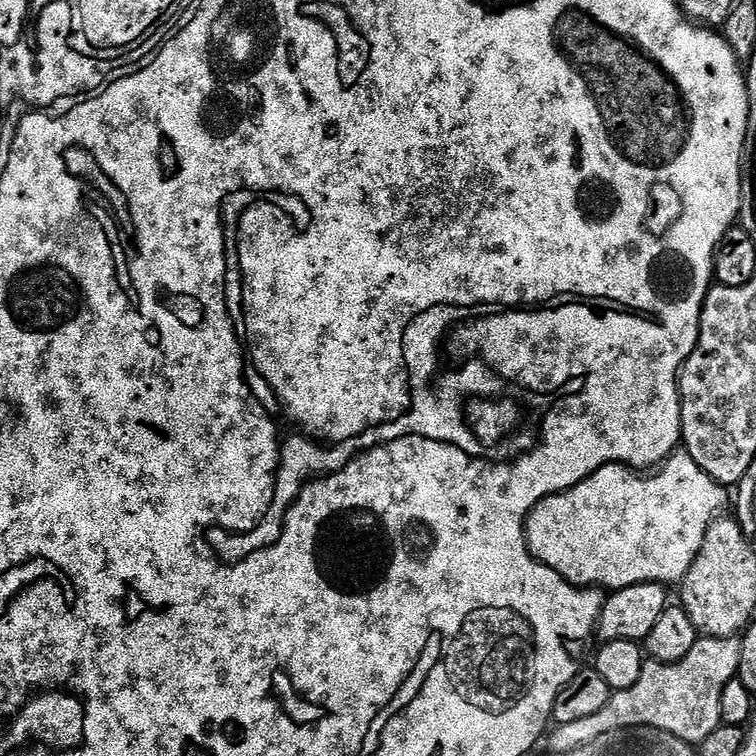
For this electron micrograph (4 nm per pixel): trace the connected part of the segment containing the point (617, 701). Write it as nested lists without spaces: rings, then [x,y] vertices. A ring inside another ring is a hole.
[[[706,636],[697,639],[694,650],[690,650],[690,654],[686,654],[686,658],[682,658],[682,662],[677,664],[663,664],[649,659],[645,663],[642,674],[638,674],[638,682],[634,682],[632,688],[613,692],[606,706],[602,706],[598,714],[590,714],[590,718],[582,718],[578,722],[556,724],[547,733],[546,744],[548,740],[550,751],[566,754],[571,748],[581,748],[606,734],[620,732],[624,728],[657,728],[666,730],[666,734],[674,734],[682,738],[687,744],[699,746],[706,738],[710,738],[710,734],[714,734],[714,730],[722,722],[720,719],[722,690],[726,690],[730,681],[737,679],[738,662],[742,662],[742,646],[735,636]]]

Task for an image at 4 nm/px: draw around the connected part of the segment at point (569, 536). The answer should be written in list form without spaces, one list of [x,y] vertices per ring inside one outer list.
[[[683,450],[673,452],[663,464],[659,465],[658,470],[651,474],[629,468],[627,464],[607,464],[599,468],[597,472],[591,472],[586,479],[575,484],[573,488],[567,488],[564,492],[554,492],[533,506],[532,511],[528,513],[526,525],[528,550],[536,560],[550,566],[550,570],[554,570],[563,580],[575,584],[577,588],[588,588],[588,580],[593,580],[597,586],[604,590],[625,588],[642,582],[654,582],[665,586],[679,585],[690,570],[690,566],[706,538],[706,530],[723,513],[720,511],[724,508],[724,492],[726,492],[725,485],[710,478],[710,474],[706,474],[702,470],[702,466],[698,466],[698,462],[694,462],[694,458],[690,458],[690,454]]]

